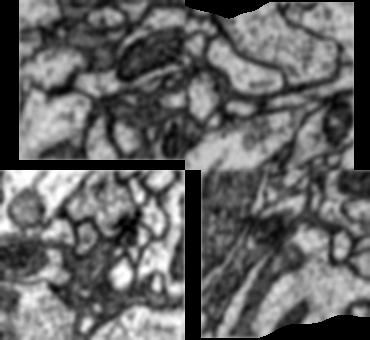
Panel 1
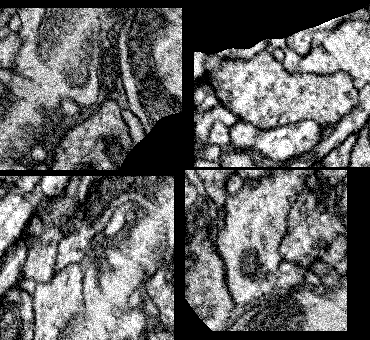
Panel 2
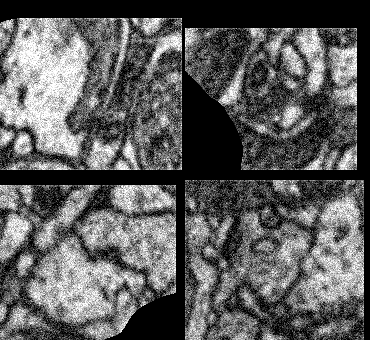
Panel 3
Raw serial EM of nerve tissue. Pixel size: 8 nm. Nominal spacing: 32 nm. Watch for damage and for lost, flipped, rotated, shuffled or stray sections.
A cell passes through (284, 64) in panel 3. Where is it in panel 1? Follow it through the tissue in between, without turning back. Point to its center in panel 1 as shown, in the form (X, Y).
(130, 138)

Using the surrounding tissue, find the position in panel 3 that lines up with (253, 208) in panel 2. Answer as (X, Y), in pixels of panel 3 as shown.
(341, 282)

